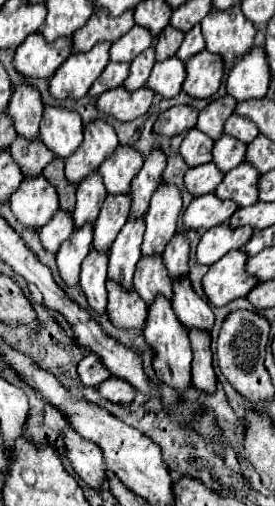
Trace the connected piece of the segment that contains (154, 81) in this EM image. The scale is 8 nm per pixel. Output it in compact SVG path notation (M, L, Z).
M172 57L154 65L146 87L150 87L150 91L160 95L162 99L172 99L174 95L180 93L184 77L186 77L184 63L178 57Z

